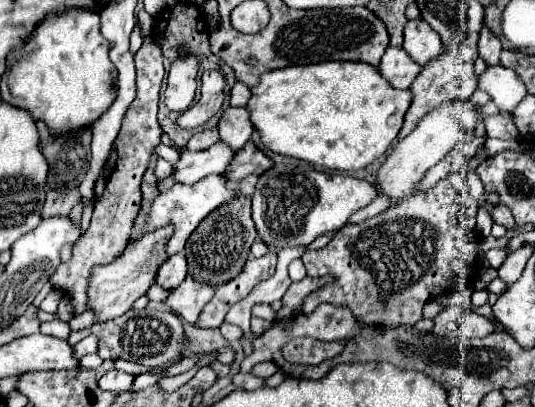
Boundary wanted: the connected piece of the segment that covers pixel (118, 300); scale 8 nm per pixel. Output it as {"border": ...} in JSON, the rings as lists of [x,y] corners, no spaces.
{"border":[[[172,225],[160,227],[160,231],[152,231],[140,237],[138,241],[134,241],[132,247],[128,247],[112,263],[92,269],[90,287],[88,287],[88,299],[90,299],[88,305],[92,311],[96,311],[100,323],[126,313],[134,305],[134,301],[150,289],[150,285],[156,279],[158,267],[168,259],[168,255],[164,255],[164,243],[168,243],[170,237],[172,237]]]}

